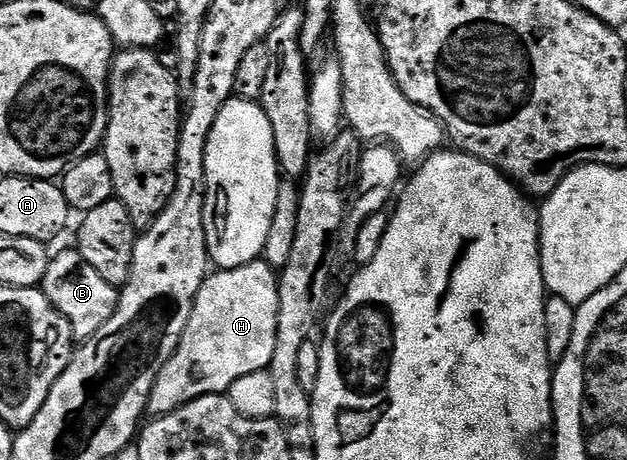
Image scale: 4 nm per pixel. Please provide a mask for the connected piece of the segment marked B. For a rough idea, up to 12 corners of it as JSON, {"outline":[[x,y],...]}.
{"outline":[[77,249],[51,258],[40,290],[89,339],[118,308],[119,288]]}

